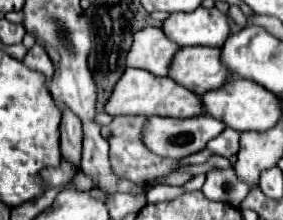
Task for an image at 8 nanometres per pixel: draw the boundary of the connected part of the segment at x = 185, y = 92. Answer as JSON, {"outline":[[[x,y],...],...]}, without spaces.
{"outline":[[[128,68],[112,98],[106,102],[106,112],[112,116],[126,116],[126,114],[156,114],[156,116],[172,116],[172,118],[194,118],[204,114],[202,100],[196,92],[180,86],[170,76],[154,76],[148,70]]]}

